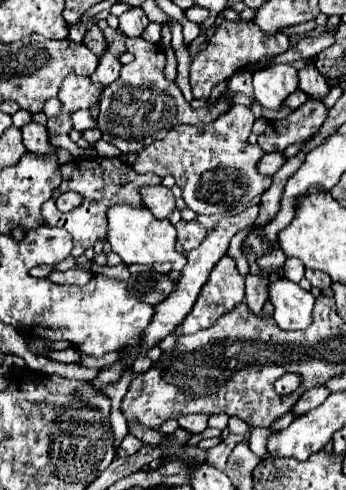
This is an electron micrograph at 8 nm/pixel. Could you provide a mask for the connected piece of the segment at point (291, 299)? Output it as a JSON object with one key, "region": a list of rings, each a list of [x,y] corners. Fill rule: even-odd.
{"region":[[[286,278],[272,282],[270,300],[274,304],[272,318],[282,330],[306,330],[312,324],[314,296],[298,284]]]}

